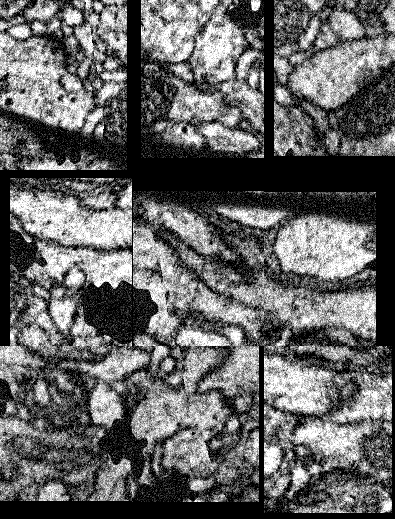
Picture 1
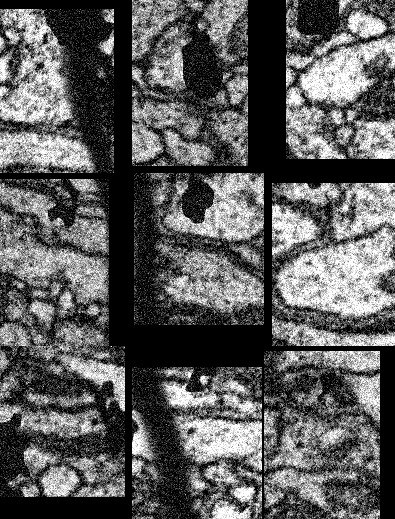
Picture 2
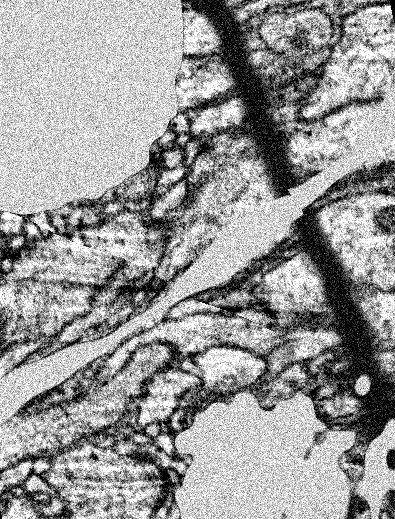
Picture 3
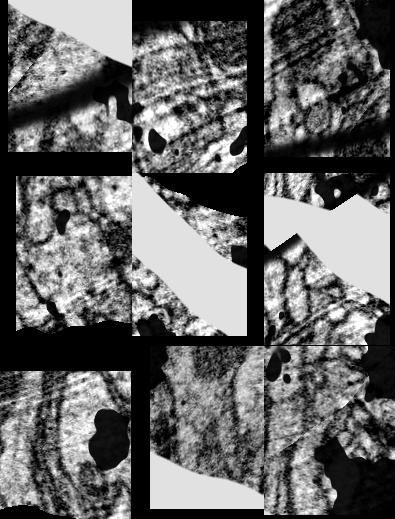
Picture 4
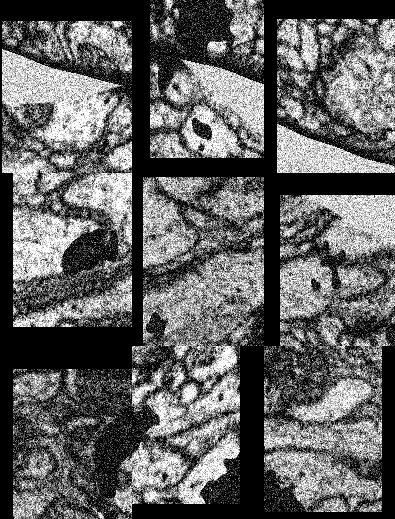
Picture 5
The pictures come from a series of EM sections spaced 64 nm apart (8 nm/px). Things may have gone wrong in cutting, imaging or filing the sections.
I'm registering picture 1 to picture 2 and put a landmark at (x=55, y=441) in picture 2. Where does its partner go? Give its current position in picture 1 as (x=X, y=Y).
(x=51, y=452)

